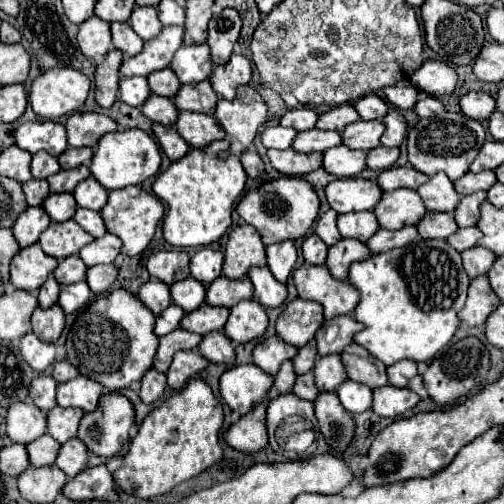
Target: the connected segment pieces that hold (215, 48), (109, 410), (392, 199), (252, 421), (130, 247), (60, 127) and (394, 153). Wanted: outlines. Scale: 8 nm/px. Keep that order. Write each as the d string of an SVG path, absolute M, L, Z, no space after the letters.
M224 8L220 14L216 14L210 20L208 46L212 48L214 64L228 62L232 48L240 38L240 28L242 28L242 20L238 12L232 8Z
M104 394L98 410L84 414L78 438L96 456L116 456L130 438L134 408L122 394Z
M398 188L392 192L384 192L384 198L374 208L374 214L380 222L380 228L400 230L406 224L418 224L426 214L426 206L416 190Z
M256 406L224 432L224 440L240 452L260 452L268 446L266 406Z
M138 186L112 190L108 196L108 204L102 208L102 218L106 222L108 232L116 234L124 244L122 246L124 256L136 256L146 250L162 216L164 216L164 204L154 194L148 194Z
M52 120L26 122L16 130L16 146L28 150L30 154L44 150L52 156L60 156L68 146L66 128L64 124Z
M378 146L376 150L368 152L368 168L378 168L378 170L386 170L390 166L394 166L394 162L398 160L400 150L398 148L384 148Z

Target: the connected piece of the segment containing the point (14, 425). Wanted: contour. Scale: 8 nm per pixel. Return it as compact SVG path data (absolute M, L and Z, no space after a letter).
M16 402L8 408L6 424L8 424L8 430L6 430L8 436L12 438L12 442L18 442L18 444L30 444L32 440L44 436L48 428L46 412L26 402Z

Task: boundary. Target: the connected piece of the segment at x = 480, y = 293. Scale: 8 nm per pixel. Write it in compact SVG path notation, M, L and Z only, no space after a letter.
M478 276L470 282L466 306L460 310L460 322L466 326L484 326L486 318L500 306L500 298L494 294L486 276Z

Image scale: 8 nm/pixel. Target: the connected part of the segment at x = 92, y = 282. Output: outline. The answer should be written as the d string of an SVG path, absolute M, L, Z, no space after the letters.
M106 264L106 266L92 266L88 268L86 282L92 288L94 294L104 294L118 278L118 266L116 264Z

